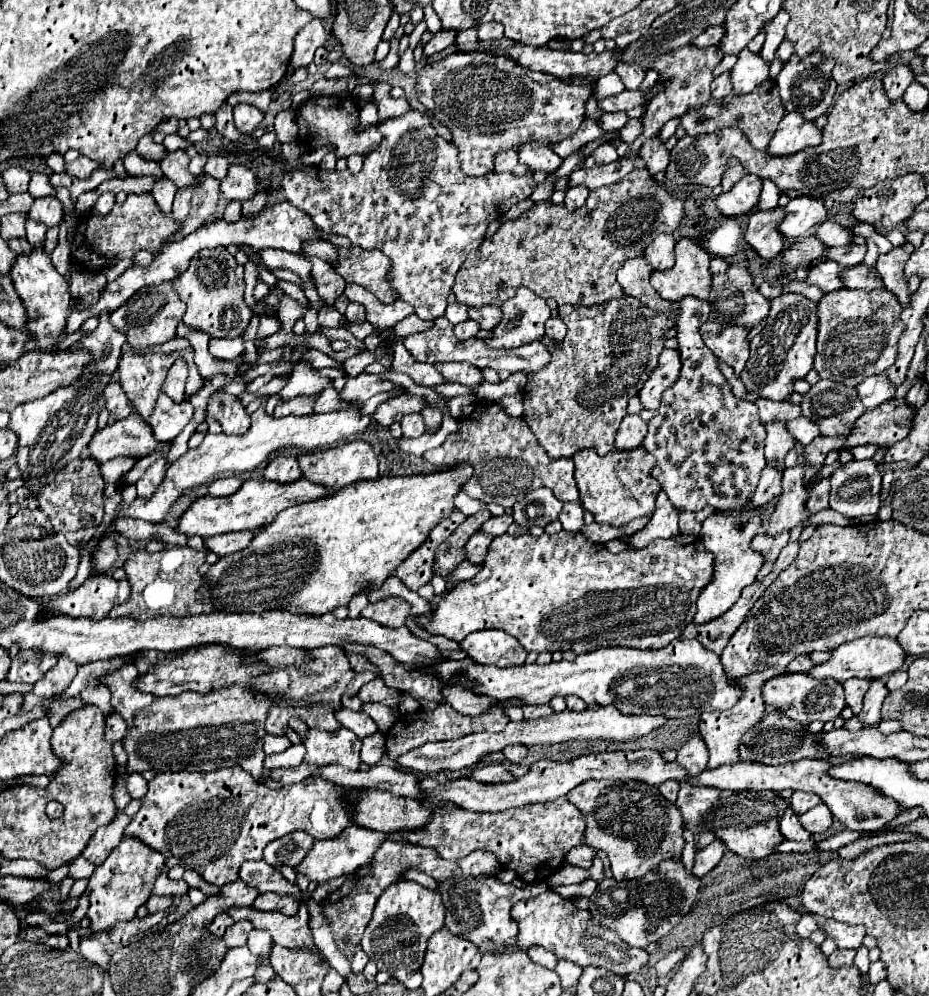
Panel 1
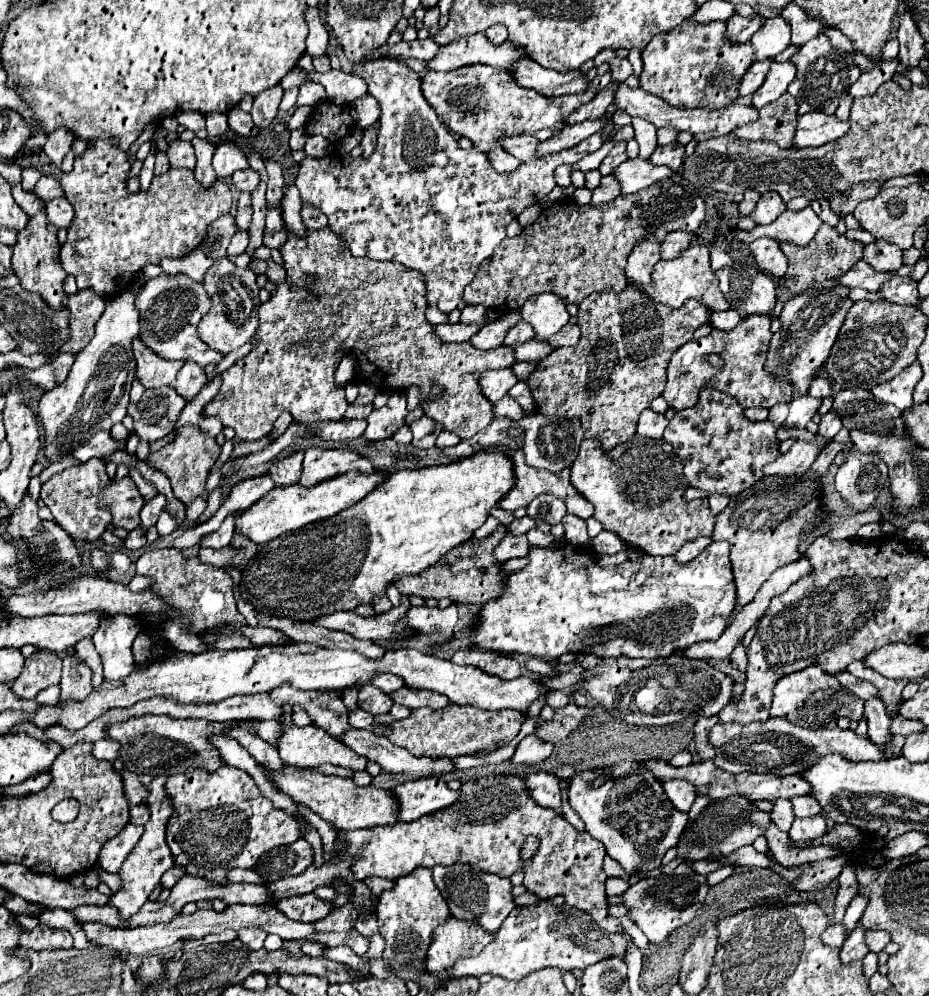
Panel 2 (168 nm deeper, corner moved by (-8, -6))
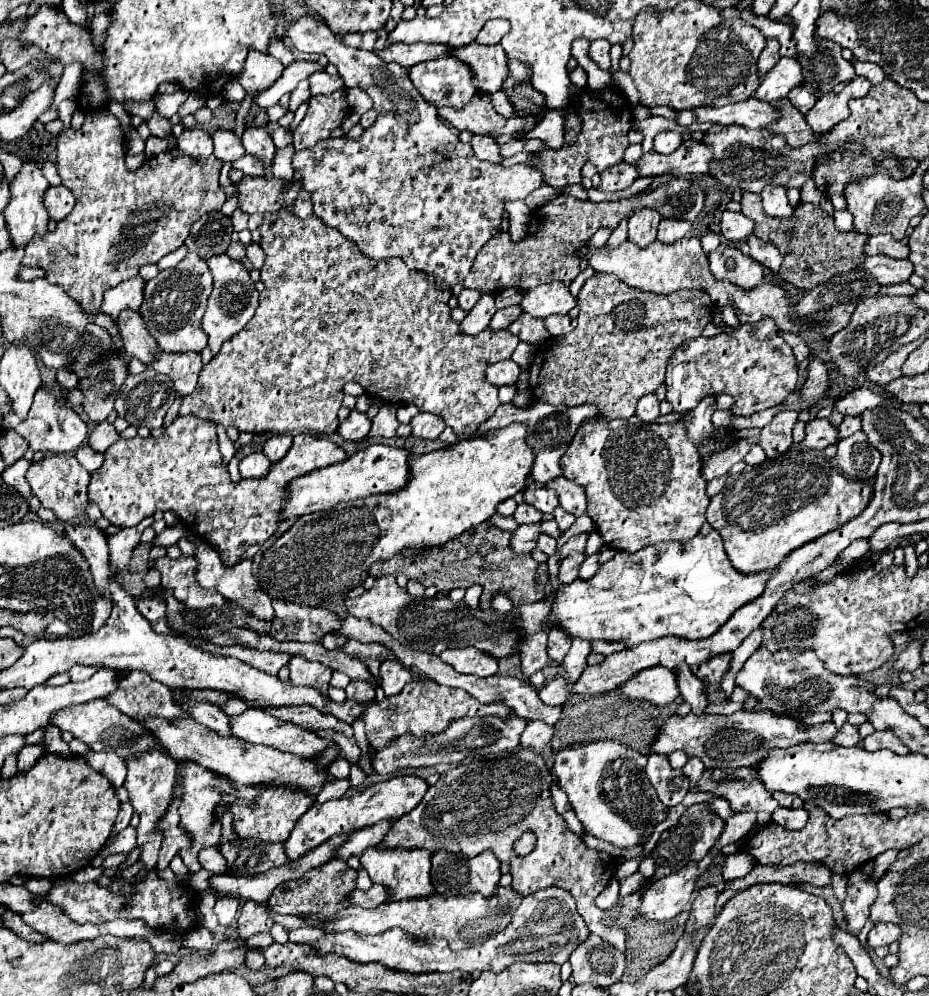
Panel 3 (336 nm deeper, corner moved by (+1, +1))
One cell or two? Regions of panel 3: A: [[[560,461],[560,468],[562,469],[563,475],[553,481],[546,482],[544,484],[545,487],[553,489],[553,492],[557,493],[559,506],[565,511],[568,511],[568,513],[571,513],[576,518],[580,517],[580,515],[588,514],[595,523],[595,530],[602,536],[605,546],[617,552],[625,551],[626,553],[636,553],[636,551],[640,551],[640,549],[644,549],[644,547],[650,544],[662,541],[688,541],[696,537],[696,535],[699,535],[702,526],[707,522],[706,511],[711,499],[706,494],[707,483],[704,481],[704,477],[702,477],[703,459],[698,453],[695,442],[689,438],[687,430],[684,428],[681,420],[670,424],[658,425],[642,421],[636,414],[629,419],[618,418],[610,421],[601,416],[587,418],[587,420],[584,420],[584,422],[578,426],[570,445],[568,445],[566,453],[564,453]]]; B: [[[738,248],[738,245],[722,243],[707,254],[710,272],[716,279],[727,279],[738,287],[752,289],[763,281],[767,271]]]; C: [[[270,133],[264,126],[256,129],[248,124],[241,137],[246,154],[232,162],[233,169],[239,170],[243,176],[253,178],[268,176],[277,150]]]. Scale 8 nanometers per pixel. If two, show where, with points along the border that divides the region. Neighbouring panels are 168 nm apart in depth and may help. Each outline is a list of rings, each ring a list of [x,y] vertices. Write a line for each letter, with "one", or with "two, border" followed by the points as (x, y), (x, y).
A: two, border (562, 476), (577, 482), (584, 489), (587, 513)
B: one
C: two, border (246, 154), (257, 156), (268, 170)

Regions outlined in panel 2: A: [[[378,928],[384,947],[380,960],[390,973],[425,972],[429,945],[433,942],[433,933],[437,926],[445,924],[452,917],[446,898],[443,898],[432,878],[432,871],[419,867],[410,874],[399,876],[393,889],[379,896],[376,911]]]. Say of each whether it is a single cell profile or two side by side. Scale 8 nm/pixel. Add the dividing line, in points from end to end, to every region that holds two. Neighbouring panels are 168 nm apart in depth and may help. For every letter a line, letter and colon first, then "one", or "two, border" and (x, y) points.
A: one

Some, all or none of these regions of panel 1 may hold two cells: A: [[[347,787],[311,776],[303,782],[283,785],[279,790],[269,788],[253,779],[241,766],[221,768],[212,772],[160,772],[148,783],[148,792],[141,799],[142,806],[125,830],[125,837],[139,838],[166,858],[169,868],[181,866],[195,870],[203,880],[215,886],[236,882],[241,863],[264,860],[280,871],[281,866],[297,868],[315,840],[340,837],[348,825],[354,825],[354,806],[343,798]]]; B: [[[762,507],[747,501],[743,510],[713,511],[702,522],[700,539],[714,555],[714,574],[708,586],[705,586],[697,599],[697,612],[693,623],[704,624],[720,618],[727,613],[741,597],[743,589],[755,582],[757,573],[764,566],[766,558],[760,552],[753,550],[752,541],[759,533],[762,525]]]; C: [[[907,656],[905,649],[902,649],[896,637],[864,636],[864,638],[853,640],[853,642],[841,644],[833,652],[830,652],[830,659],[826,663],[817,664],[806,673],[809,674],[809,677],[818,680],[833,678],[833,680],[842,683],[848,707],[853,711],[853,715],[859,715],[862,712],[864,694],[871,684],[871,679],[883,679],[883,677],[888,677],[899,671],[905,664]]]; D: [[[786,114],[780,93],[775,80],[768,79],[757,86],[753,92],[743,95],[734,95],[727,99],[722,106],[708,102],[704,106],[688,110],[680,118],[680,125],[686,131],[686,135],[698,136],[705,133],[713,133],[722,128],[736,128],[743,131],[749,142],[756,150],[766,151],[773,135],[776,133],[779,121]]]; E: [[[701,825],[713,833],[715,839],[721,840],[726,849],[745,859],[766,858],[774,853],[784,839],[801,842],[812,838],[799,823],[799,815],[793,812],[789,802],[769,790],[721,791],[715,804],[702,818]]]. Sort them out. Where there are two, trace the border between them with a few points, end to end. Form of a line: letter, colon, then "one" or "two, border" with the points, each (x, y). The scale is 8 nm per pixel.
A: two, border (314, 840), (303, 830), (290, 831), (273, 839), (264, 848), (262, 859)
B: one
C: two, border (870, 679), (849, 677), (842, 683)
D: one
E: two, border (788, 803), (778, 820), (778, 830), (783, 839)

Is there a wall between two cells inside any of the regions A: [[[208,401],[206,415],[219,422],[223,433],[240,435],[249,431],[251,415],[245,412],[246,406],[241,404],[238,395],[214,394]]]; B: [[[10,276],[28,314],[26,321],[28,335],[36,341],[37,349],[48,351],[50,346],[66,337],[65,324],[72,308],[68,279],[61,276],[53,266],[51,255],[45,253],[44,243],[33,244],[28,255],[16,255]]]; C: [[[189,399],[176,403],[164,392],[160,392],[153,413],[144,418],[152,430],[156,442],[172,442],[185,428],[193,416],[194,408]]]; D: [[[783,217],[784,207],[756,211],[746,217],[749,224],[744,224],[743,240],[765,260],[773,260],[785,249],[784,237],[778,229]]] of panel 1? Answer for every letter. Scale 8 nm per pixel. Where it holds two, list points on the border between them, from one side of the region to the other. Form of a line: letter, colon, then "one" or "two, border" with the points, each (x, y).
A: one
B: one
C: one
D: one

